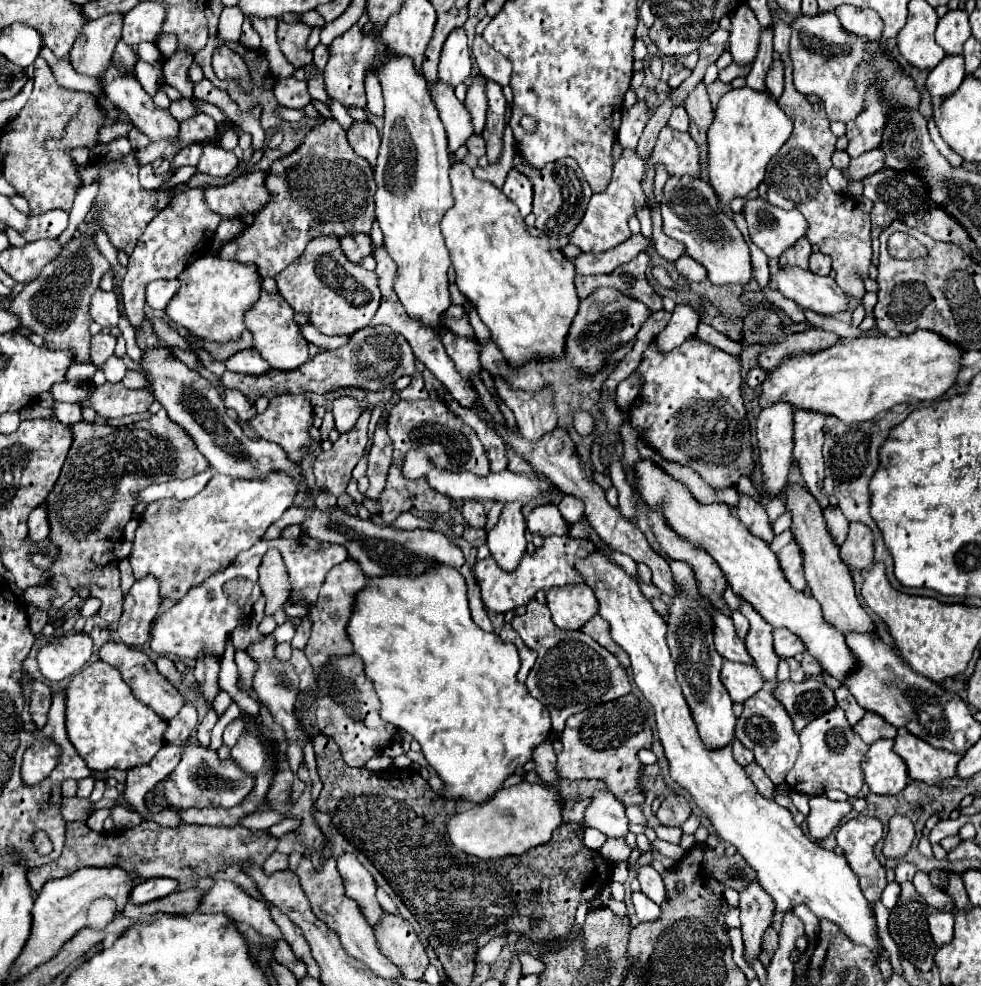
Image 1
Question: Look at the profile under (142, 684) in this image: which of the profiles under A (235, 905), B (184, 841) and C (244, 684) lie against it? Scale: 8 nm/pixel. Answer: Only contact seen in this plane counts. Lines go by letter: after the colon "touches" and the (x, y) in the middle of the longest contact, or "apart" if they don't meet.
A: apart
B: apart
C: apart

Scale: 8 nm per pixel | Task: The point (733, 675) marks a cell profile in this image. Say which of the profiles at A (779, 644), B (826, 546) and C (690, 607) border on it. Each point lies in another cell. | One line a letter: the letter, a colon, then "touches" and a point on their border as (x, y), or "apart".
A: apart
B: apart
C: touches (724, 684)

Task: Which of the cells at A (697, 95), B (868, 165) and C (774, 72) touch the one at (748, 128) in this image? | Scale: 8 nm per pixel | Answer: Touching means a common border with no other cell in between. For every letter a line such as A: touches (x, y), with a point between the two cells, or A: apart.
A: touches (712, 121)
B: apart
C: touches (771, 93)

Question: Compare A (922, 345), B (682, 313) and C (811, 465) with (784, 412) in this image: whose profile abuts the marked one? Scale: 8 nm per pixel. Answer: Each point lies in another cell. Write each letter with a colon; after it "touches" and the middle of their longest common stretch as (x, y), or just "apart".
A: touches (779, 402)
B: apart
C: touches (793, 439)

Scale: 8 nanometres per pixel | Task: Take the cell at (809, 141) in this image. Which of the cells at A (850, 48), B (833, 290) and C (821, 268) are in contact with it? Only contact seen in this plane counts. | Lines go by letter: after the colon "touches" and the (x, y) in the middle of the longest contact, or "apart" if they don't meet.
A: touches (791, 66)
B: touches (840, 287)
C: touches (829, 257)

